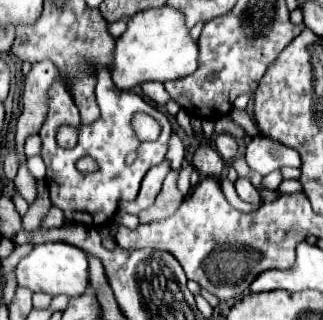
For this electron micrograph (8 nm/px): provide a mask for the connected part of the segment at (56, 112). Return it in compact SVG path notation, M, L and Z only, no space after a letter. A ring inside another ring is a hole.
M104 69L98 71L96 101L100 107L100 119L94 121L92 125L82 125L80 111L74 105L72 97L68 95L68 89L62 85L60 77L52 85L52 91L48 91L48 115L46 115L46 121L44 121L38 135L42 137L42 159L48 167L48 177L50 177L48 179L50 199L52 199L52 205L56 205L64 211L66 223L72 223L72 213L86 215L86 221L92 221L94 225L102 225L102 223L110 221L122 199L130 201L138 195L138 187L140 187L140 181L144 179L146 171L150 167L162 163L162 159L166 157L166 151L168 151L168 139L172 135L172 125L170 125L168 117L160 109L156 109L154 105L146 103L140 95L136 95L132 91L116 89L110 71L104 71ZM136 111L144 111L144 113L152 115L154 119L158 119L158 123L162 125L162 133L160 133L158 141L140 143L136 139L136 135L130 127L130 119ZM60 123L68 123L68 125L78 127L78 131L80 131L78 147L66 151L54 143L54 135L56 135ZM128 153L136 153L136 159L130 165L126 163ZM84 155L90 155L98 161L100 169L96 173L76 171L74 163Z

